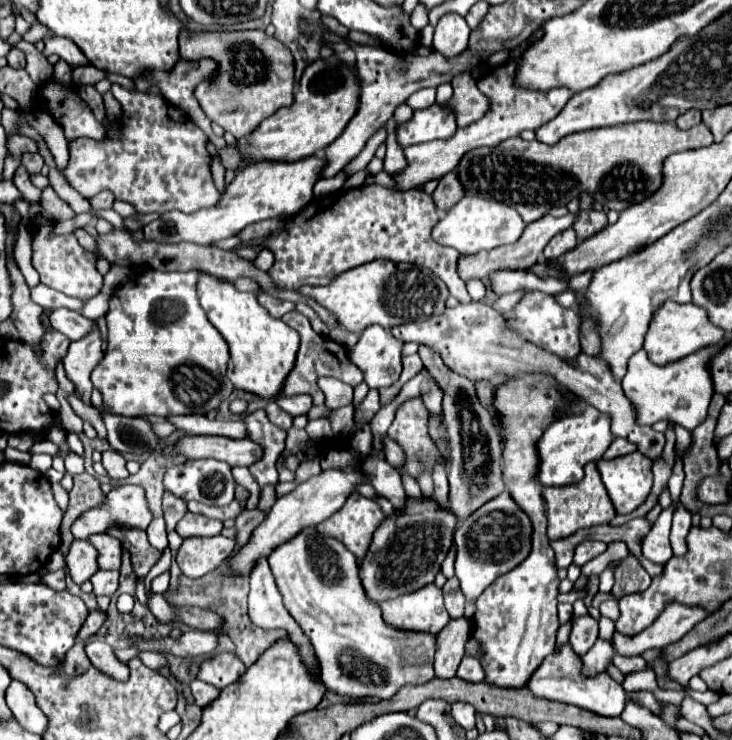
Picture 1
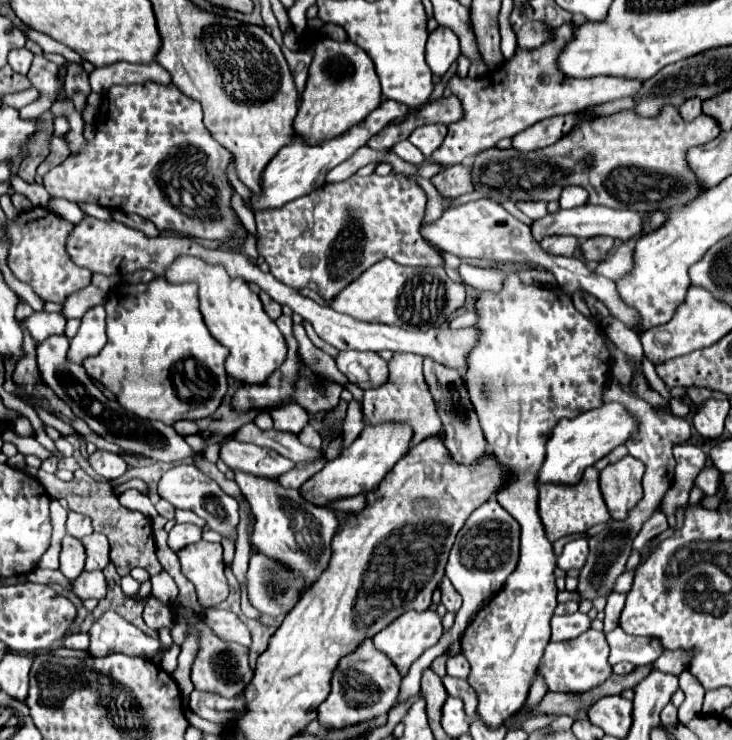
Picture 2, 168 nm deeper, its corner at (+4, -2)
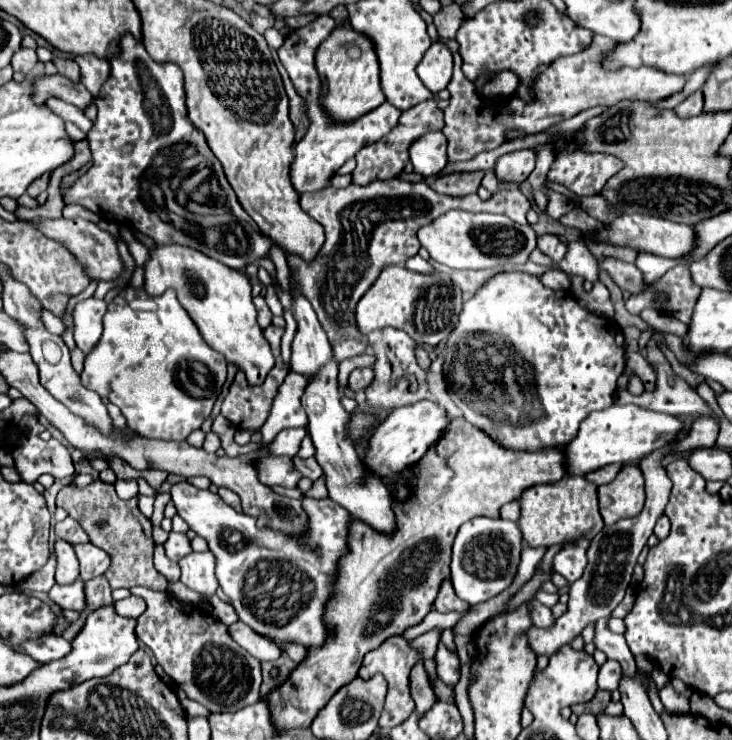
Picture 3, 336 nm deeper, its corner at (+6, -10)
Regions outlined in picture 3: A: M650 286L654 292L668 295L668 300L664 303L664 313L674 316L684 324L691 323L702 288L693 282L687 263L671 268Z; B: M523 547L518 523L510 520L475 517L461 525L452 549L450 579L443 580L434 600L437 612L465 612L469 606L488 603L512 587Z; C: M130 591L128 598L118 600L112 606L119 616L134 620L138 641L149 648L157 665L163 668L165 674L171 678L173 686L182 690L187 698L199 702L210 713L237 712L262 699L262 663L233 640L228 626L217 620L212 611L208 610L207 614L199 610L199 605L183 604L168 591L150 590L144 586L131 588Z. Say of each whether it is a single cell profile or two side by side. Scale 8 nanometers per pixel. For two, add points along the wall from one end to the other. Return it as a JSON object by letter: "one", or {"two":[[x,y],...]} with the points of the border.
{"A":"one","B":{"two":[[450,578],[453,590],[469,605]]},"C":{"two":[[131,595],[140,597],[145,603],[144,610],[135,620]]}}

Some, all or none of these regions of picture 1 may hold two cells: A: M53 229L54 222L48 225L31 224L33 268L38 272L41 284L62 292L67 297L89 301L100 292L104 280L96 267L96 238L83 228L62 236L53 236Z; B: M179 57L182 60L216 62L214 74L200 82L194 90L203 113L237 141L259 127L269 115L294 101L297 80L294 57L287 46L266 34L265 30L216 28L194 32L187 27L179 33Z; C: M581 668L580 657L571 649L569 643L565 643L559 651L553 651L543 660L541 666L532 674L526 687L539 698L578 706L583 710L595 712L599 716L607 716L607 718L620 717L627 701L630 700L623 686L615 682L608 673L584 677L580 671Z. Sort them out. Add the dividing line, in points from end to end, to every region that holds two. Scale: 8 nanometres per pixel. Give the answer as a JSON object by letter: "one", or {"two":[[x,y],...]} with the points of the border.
{"A":{"two":[[72,233],[83,247],[94,252]]},"B":"one","C":"one"}

